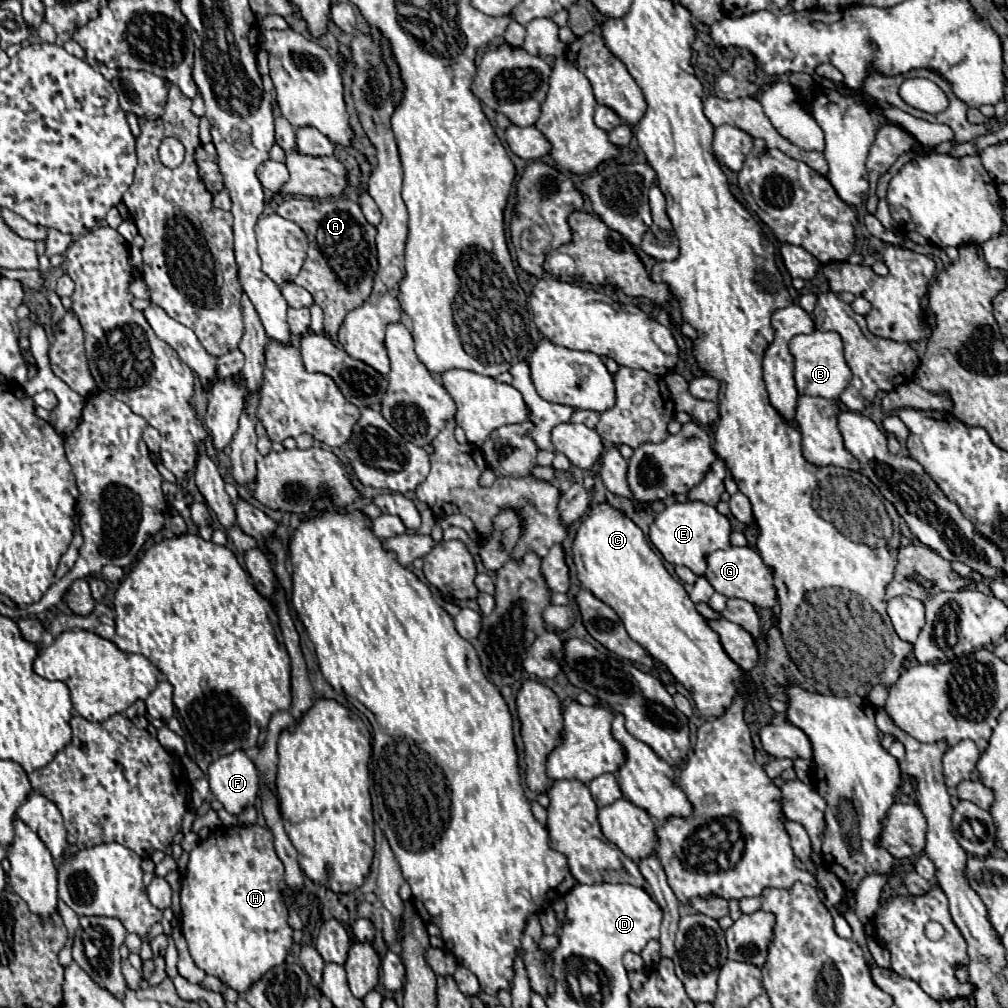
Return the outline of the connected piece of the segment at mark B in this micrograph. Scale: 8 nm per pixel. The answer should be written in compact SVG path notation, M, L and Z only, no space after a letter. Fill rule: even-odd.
M814 331L810 335L796 335L790 341L790 351L794 355L794 379L798 395L812 395L824 399L838 399L840 393L848 387L852 371L844 359L842 339L834 331Z

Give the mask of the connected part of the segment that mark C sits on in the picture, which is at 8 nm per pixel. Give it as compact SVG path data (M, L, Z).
M608 501L590 507L576 529L572 557L582 587L618 613L628 635L670 669L676 681L692 693L702 715L724 713L734 691L744 693L742 669L728 659L718 635L696 611L684 587L666 571L644 533L618 507Z

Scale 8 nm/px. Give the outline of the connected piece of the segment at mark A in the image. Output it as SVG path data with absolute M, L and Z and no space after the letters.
M284 197L278 207L276 213L284 219L290 219L294 223L300 225L300 229L306 233L308 241L310 241L310 249L308 249L308 257L300 269L300 273L296 275L294 283L304 287L312 297L314 303L322 307L324 311L324 331L336 339L336 333L346 317L348 311L356 309L358 305L362 305L366 301L366 297L372 291L372 279L374 273L378 269L378 261L376 261L376 227L370 225L366 221L366 217L362 215L362 209L358 207L358 203L350 201L350 199L310 199L310 197Z

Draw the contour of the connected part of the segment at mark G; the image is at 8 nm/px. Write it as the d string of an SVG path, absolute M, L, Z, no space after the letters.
M728 547L722 551L714 551L706 559L708 569L704 577L708 583L726 597L740 597L750 601L754 607L772 607L776 603L776 589L772 583L772 573L764 565L762 557L750 547Z

